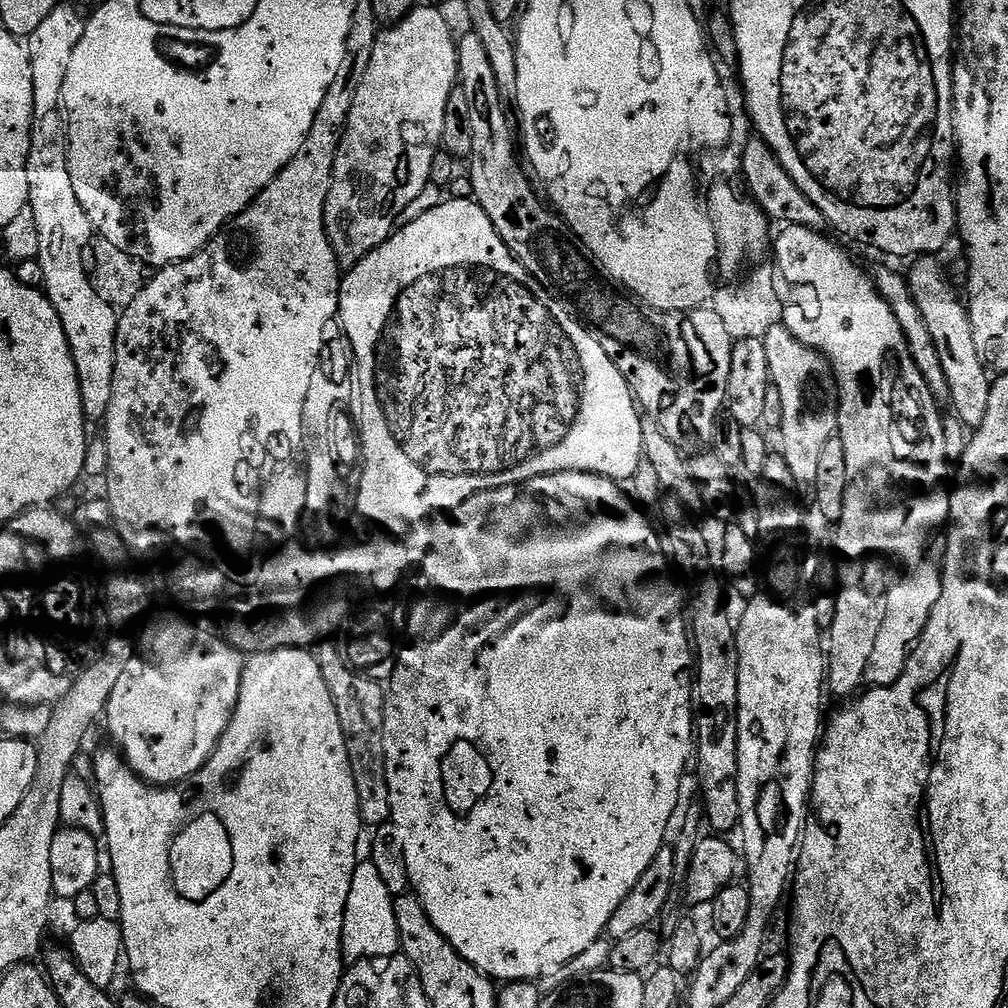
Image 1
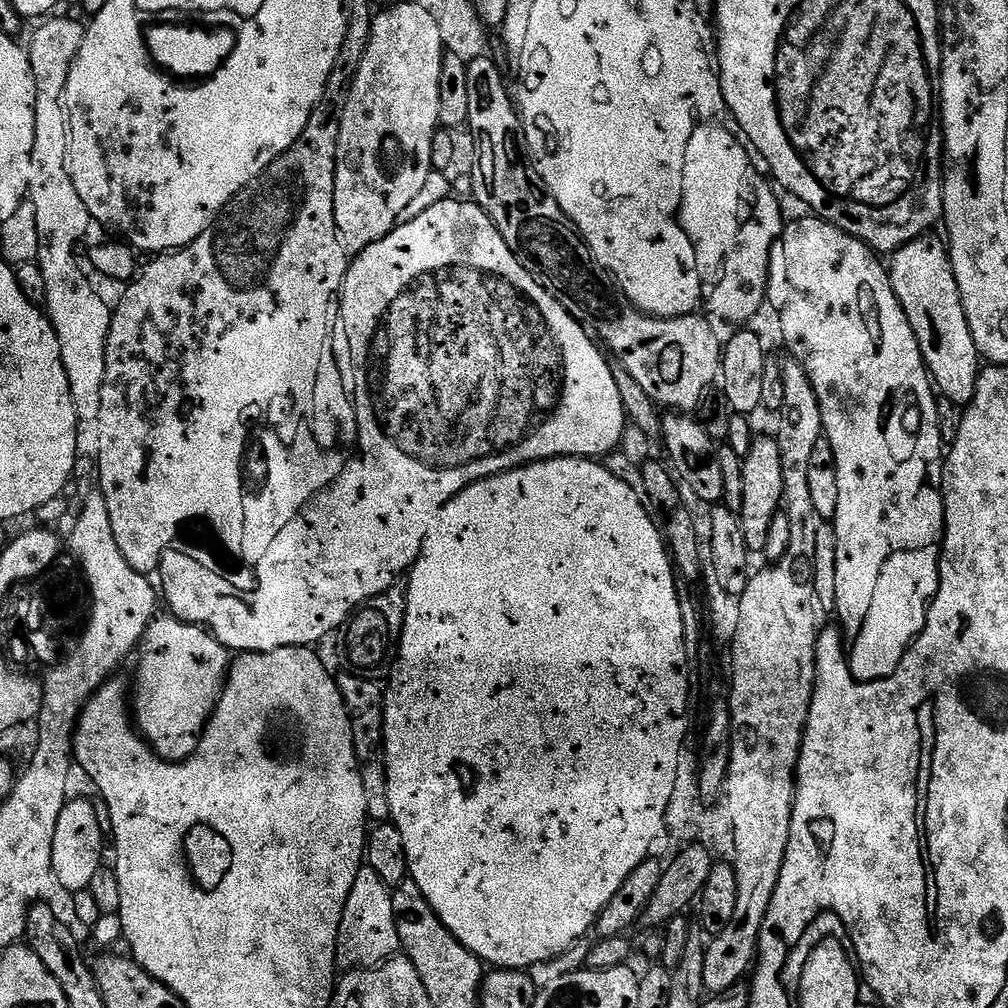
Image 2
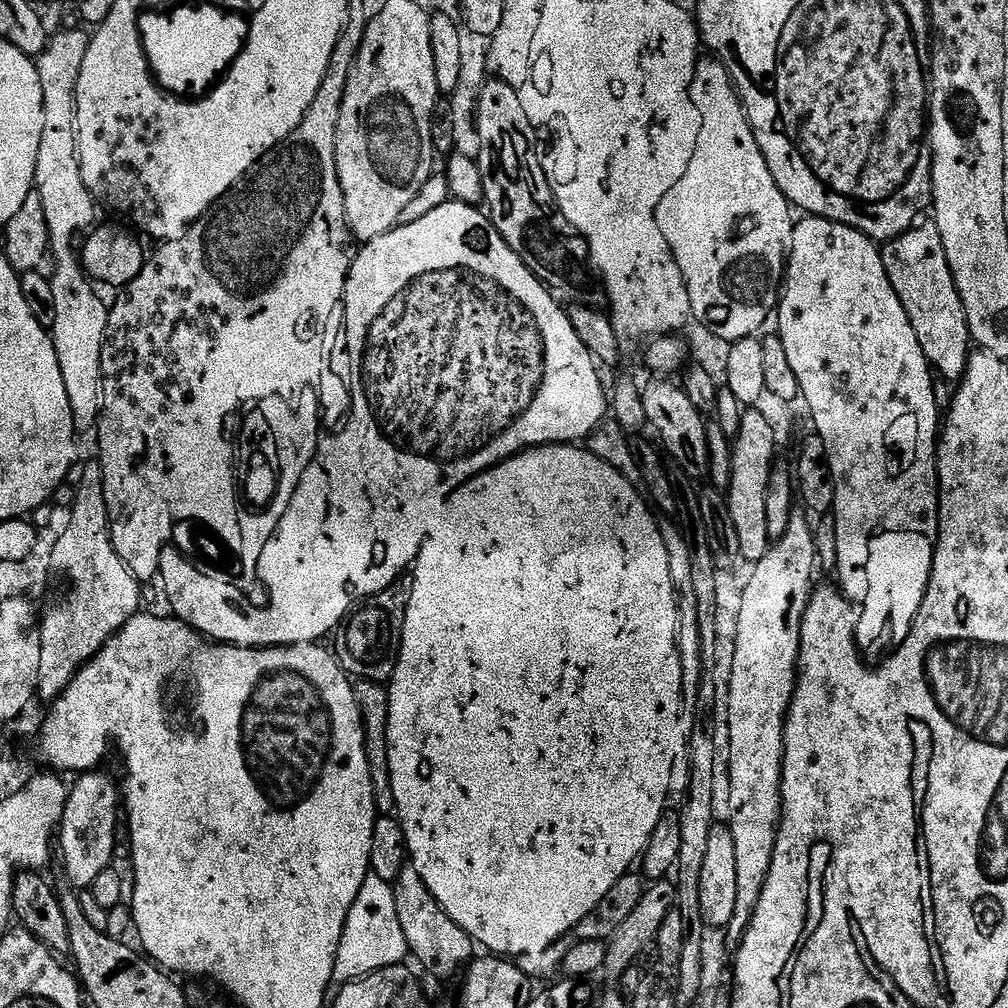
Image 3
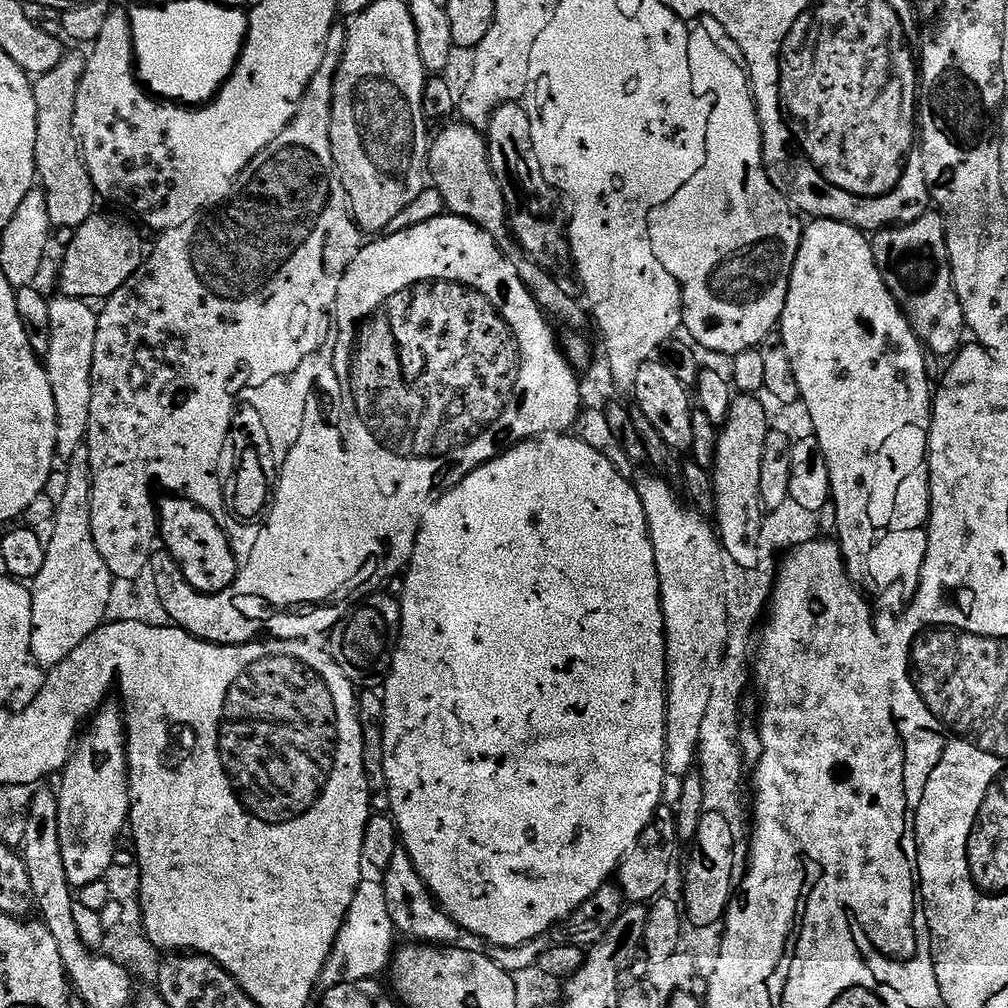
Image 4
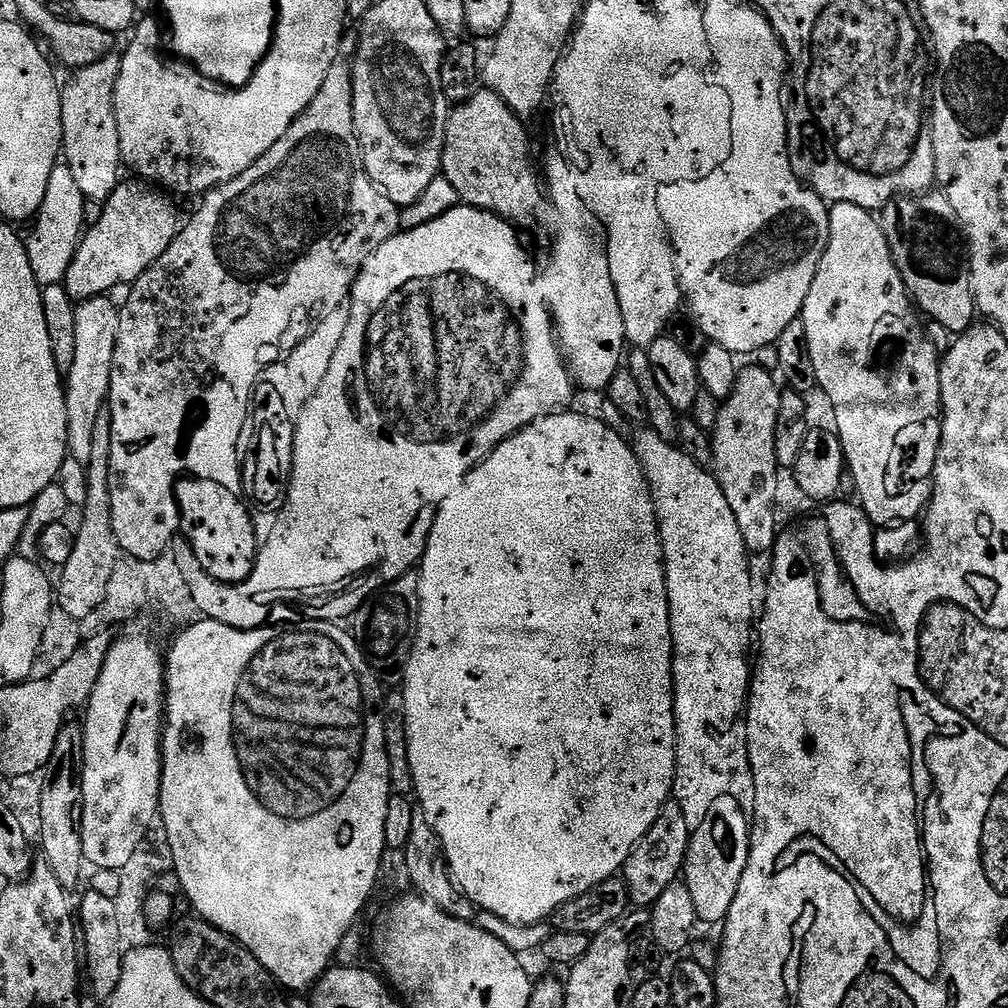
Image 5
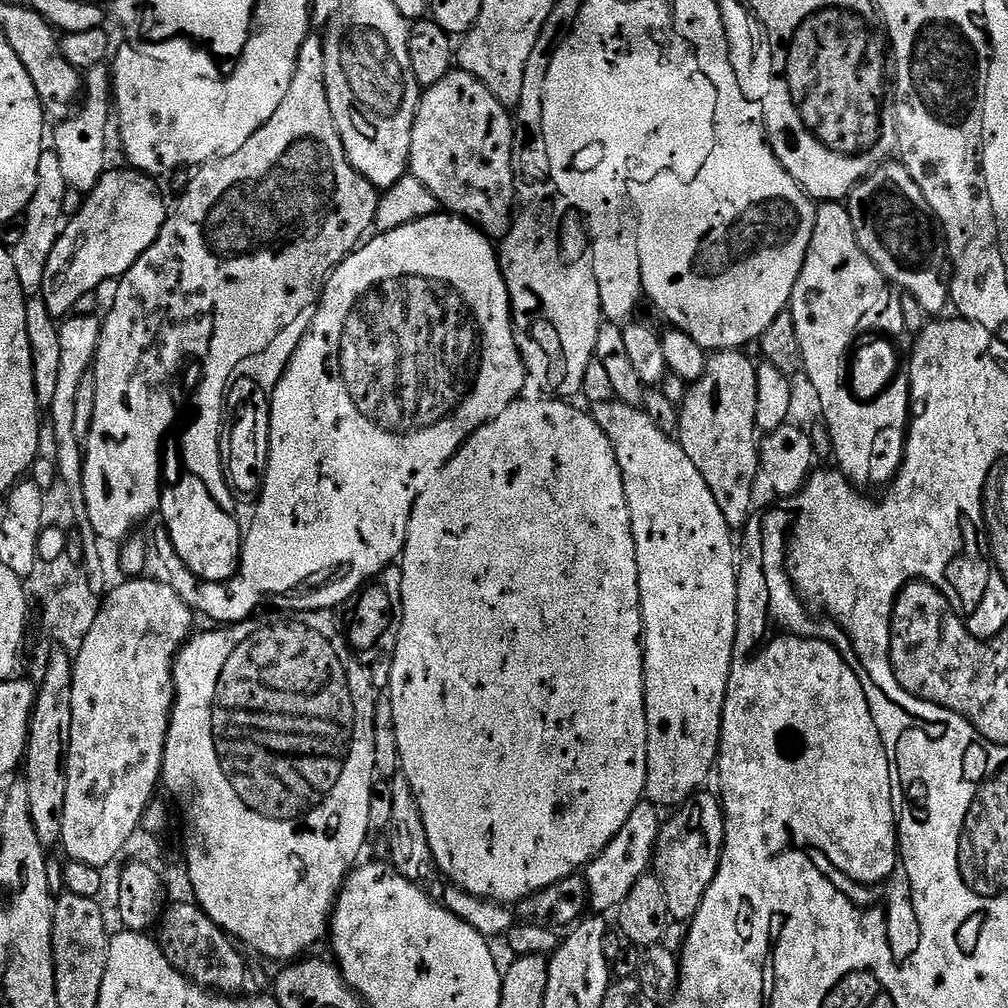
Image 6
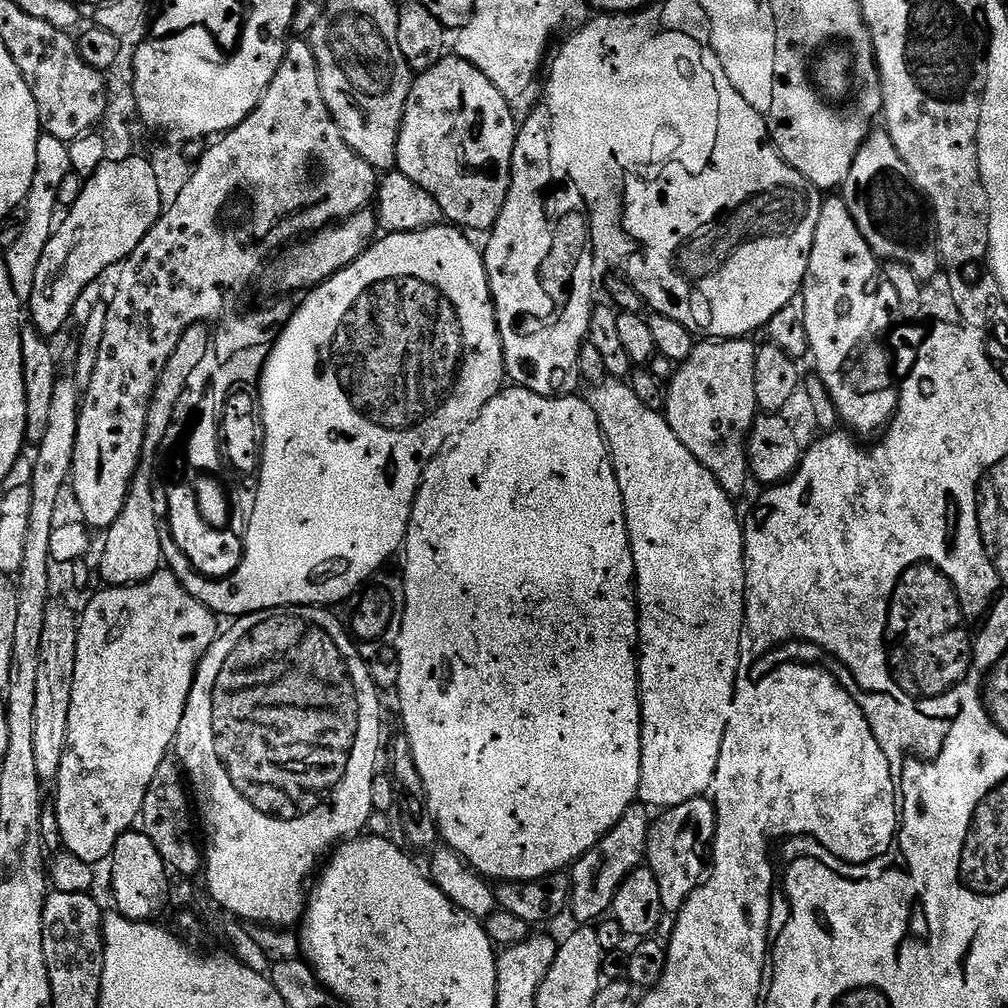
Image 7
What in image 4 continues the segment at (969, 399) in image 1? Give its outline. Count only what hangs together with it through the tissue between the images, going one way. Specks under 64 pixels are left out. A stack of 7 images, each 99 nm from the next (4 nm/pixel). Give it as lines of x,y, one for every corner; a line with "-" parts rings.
927,210
916,221
877,231
870,243
882,278
904,309
909,324
915,327
921,344
938,357
951,357
961,347
960,335
966,331
966,325
960,299
952,286
943,216
939,211

